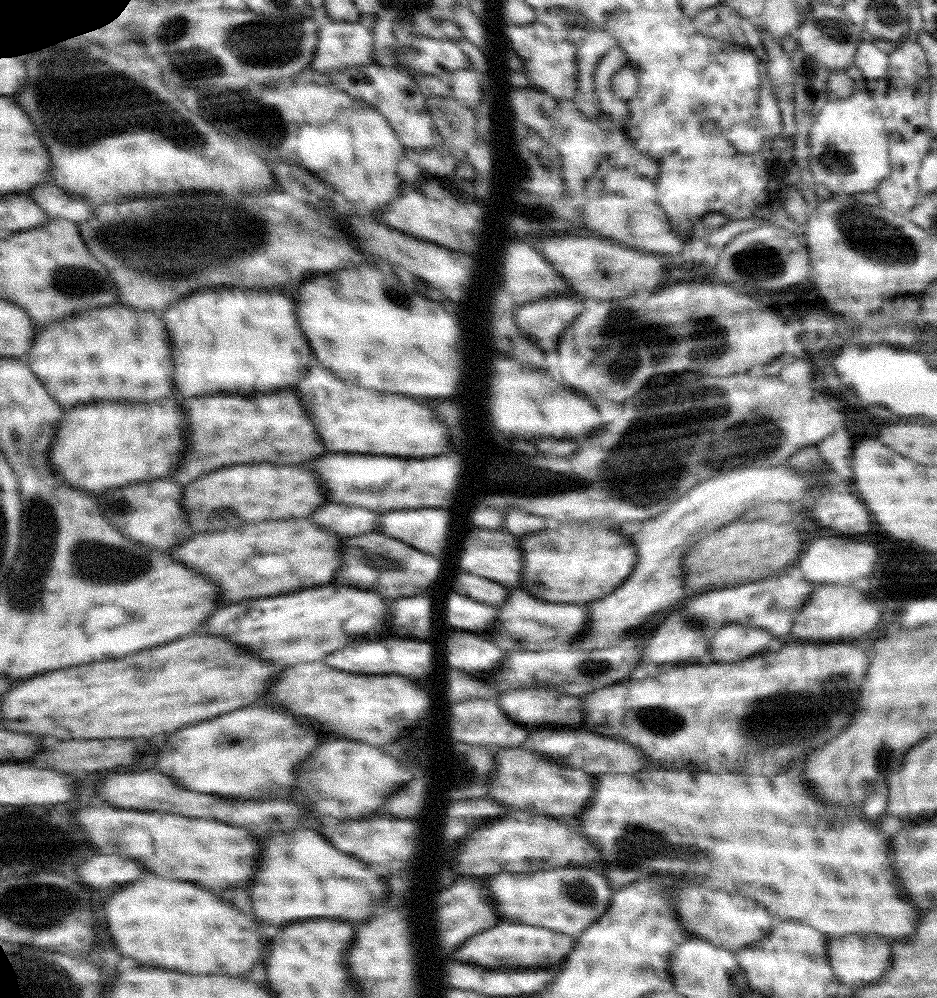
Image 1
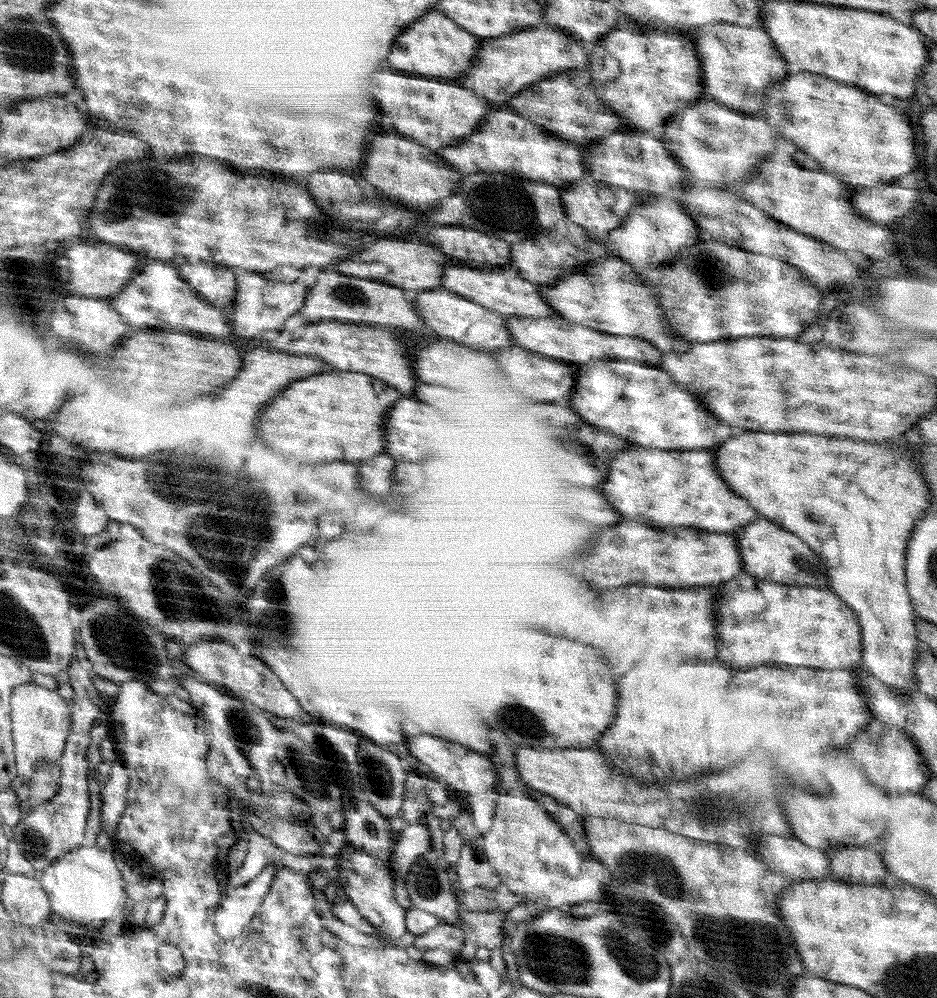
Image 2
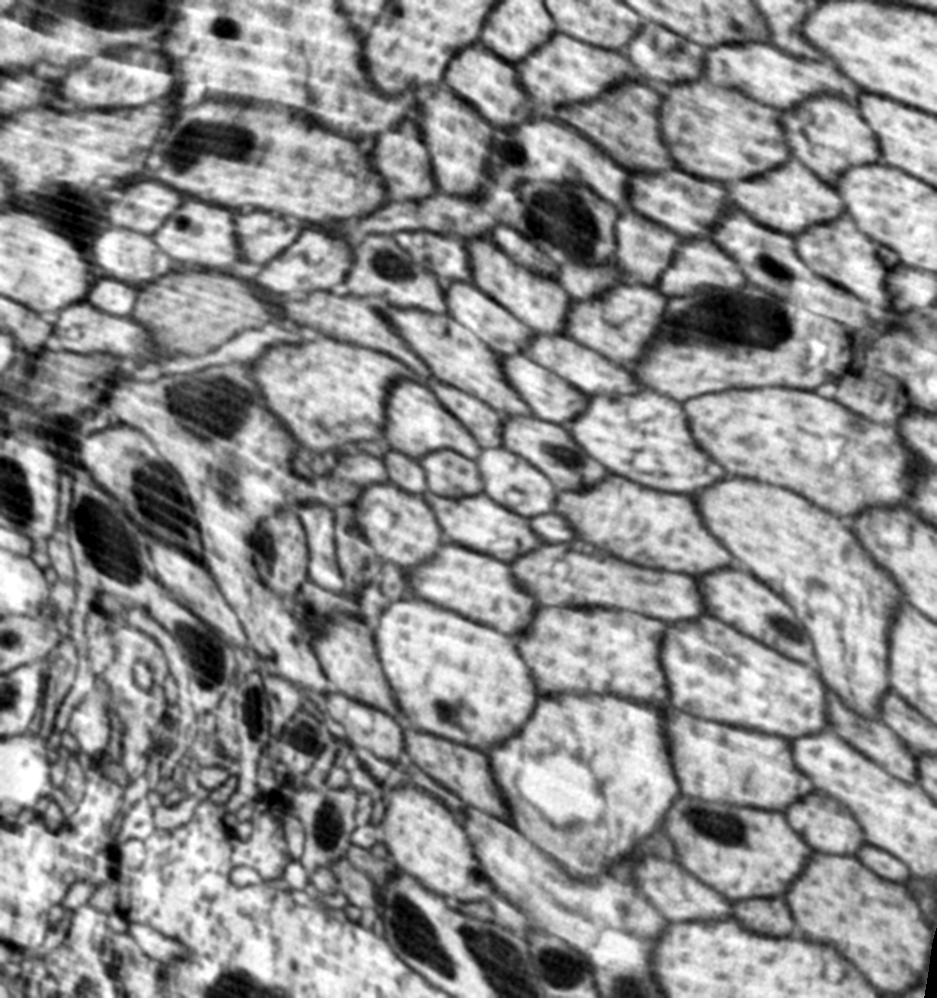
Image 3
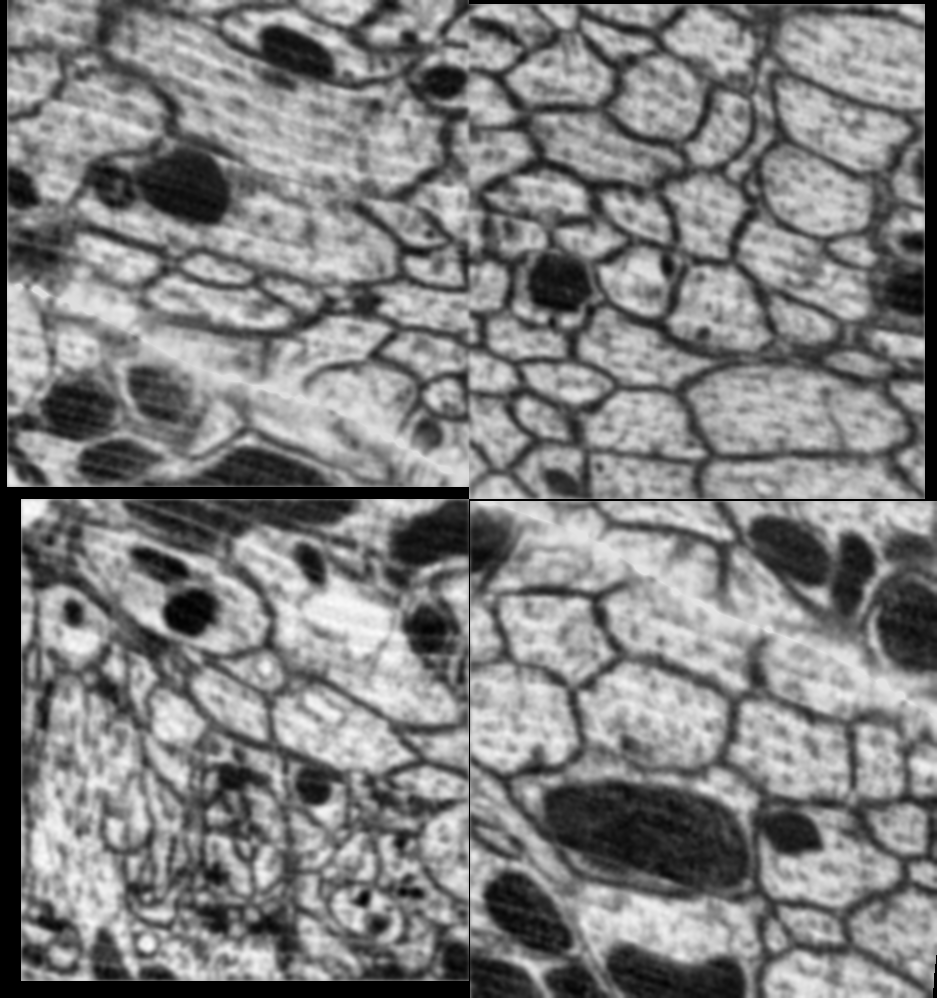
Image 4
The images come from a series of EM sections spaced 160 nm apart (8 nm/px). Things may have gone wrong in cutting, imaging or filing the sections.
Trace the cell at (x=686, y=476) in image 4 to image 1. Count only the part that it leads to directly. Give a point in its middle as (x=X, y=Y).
(x=311, y=550)

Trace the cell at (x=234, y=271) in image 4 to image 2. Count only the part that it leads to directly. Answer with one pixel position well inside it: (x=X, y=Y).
(x=217, y=285)

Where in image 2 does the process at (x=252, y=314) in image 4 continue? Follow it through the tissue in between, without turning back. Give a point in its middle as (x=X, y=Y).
(x=156, y=297)

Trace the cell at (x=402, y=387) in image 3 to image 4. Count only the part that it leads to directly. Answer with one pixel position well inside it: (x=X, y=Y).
(x=467, y=444)

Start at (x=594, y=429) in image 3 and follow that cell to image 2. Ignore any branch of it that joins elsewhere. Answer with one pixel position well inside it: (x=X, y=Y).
(x=643, y=406)

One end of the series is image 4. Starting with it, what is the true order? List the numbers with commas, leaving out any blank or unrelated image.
4, 1, 2, 3

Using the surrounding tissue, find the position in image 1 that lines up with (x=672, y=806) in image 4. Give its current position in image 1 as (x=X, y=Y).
(x=171, y=273)

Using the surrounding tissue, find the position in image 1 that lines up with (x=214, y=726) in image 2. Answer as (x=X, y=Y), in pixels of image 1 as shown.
(x=663, y=210)

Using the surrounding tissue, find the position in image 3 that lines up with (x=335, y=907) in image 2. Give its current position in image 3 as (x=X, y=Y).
(x=236, y=841)

